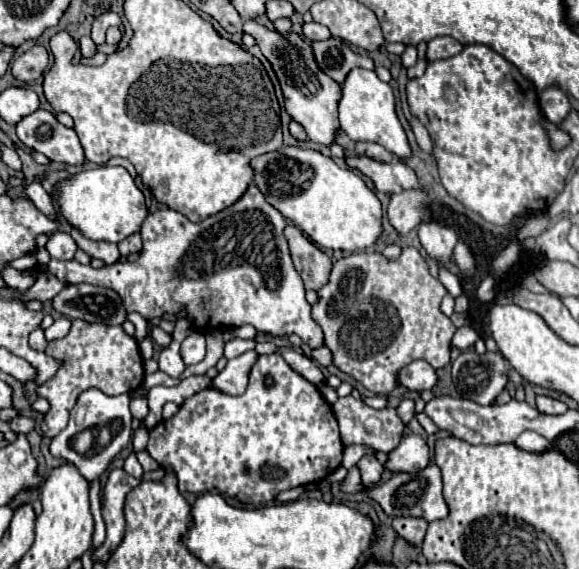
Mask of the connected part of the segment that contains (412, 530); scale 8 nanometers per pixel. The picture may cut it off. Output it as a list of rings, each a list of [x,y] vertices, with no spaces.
[[[395,518],[393,528],[403,540],[407,540],[413,546],[419,546],[425,538],[427,522],[423,518]]]

